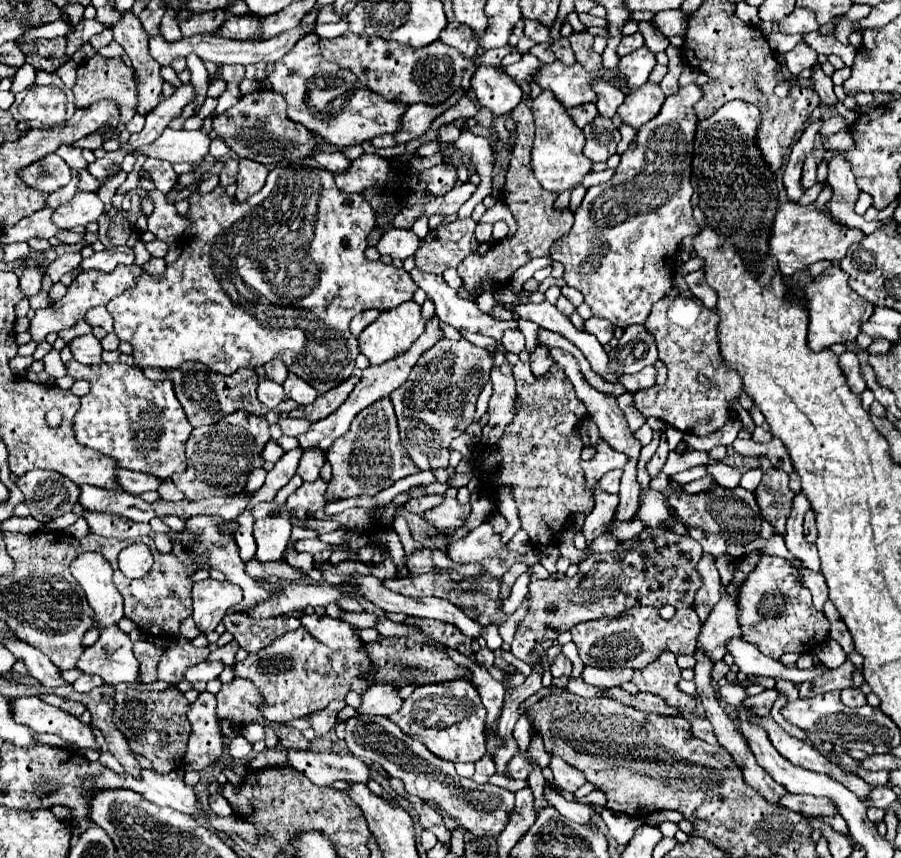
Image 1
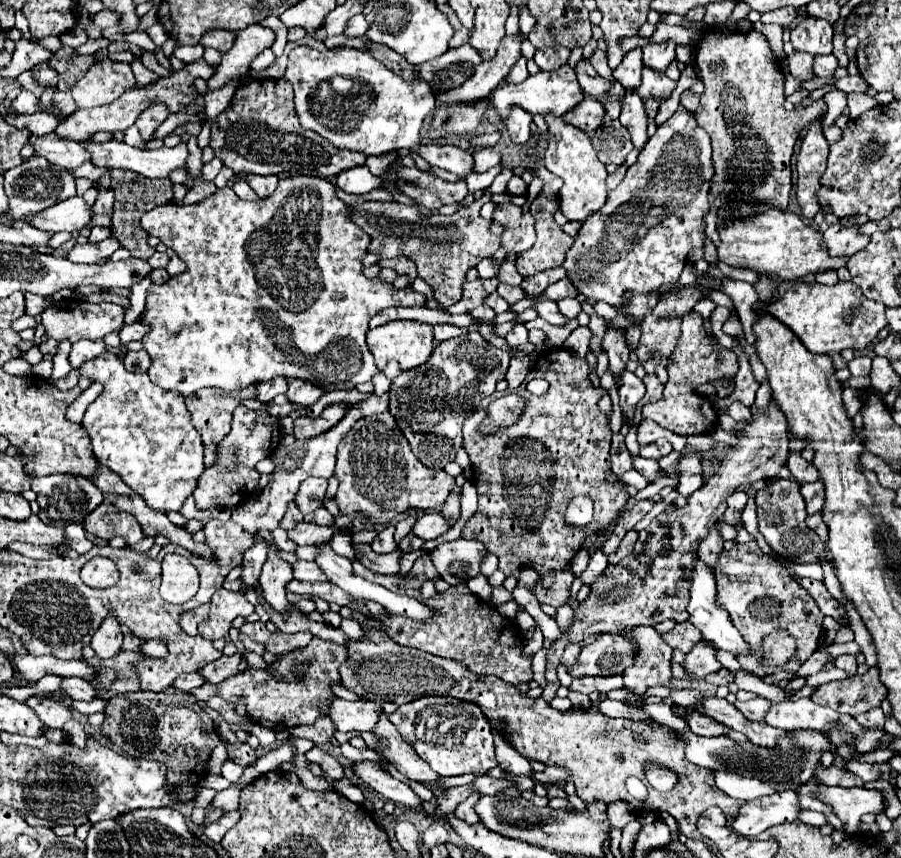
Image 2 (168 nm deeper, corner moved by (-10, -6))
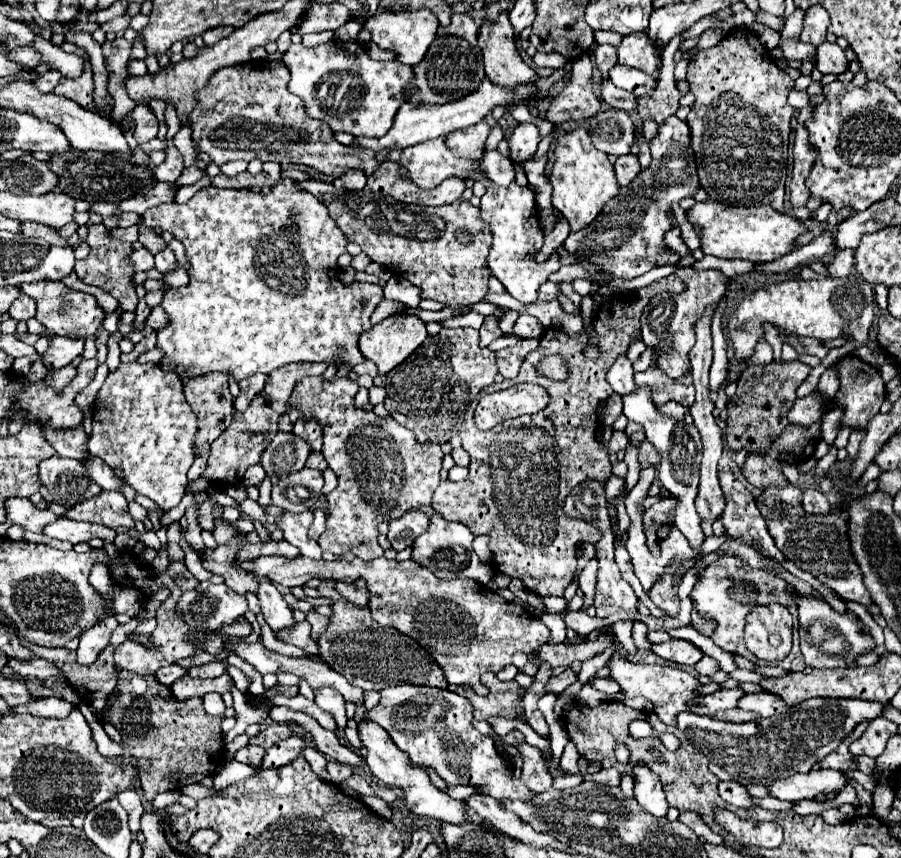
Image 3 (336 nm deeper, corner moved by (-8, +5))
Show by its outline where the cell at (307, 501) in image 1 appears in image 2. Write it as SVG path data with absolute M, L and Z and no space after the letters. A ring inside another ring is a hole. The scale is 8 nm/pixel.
M320 507L318 511L306 515L304 521L306 521L306 523L316 523L316 525L326 525L326 527L332 527L332 525L334 525L334 517L332 517L324 507Z

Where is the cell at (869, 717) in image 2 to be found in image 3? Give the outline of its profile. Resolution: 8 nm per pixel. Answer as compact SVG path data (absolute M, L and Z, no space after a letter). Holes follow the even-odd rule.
M860 724L860 728L856 728L856 732L851 732L846 738L842 740L840 745L834 752L830 752L824 760L820 760L822 768L832 768L832 770L858 770L856 762L854 762L854 754L848 750L848 746L852 744L852 740L858 740L860 734L864 732L868 724Z

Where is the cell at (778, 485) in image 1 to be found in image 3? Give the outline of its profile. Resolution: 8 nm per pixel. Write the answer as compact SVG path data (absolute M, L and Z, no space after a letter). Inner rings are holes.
M788 482L784 488L766 488L756 500L756 506L760 508L760 514L766 520L770 536L774 538L778 550L798 568L826 582L844 600L854 600L860 602L862 606L868 606L872 602L870 594L862 584L860 568L854 562L854 556L850 552L848 536L844 536L846 514L844 512L830 512L826 516L806 514L802 510L800 496L802 490L792 482Z

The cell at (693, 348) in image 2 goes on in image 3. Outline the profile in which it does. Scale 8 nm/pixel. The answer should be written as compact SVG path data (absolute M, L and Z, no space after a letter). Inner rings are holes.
M670 400L668 404L660 404L660 406L656 406L656 408L658 408L658 412L662 412L664 416L674 418L674 420L684 420L684 416L690 412L686 406L682 406L682 404L676 402L676 400Z

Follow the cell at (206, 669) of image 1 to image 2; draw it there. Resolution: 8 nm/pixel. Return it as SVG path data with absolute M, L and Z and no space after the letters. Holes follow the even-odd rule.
M198 673L180 675L180 677L174 679L174 683L172 683L172 687L180 689L180 691L192 691L192 689L196 689L196 687L200 687L200 685L204 685L204 683L202 683L202 677L200 677Z

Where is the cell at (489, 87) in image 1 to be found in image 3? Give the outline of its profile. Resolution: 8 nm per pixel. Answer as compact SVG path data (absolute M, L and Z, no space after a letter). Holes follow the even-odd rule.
M528 122L516 124L512 130L512 136L508 138L510 160L516 164L530 160L538 148L538 142L540 142L540 136L538 136L536 124L528 124Z

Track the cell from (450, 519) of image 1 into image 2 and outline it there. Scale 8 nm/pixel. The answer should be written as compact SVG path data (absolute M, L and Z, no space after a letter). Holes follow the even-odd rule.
M428 511L424 515L420 515L412 527L412 535L424 539L424 541L430 541L430 539L436 539L440 537L442 533L448 531L448 523L444 521L442 513L440 511Z

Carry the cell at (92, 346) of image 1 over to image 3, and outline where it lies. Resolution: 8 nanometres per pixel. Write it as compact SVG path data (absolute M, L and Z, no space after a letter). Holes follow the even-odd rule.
M54 336L50 340L50 348L44 354L44 362L50 368L64 368L84 350L84 340L68 338L68 336Z

